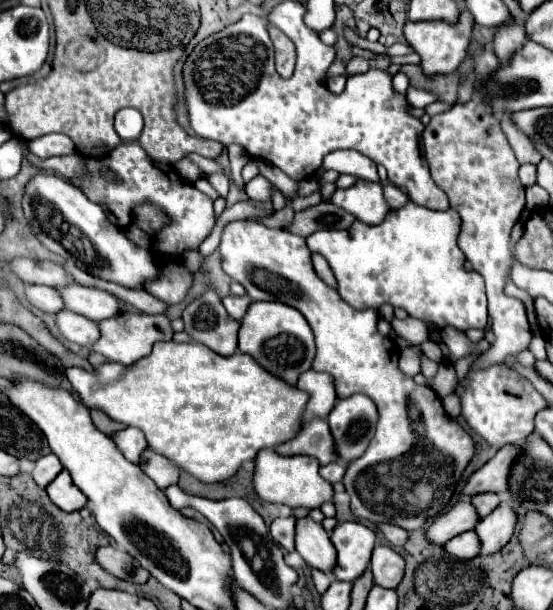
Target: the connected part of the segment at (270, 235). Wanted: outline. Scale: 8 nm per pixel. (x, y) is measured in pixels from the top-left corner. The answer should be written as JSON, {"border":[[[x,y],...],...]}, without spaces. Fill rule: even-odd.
{"border":[[[230,221],[222,229],[220,239],[220,257],[222,257],[222,269],[226,275],[230,275],[234,281],[238,281],[252,301],[280,301],[296,307],[308,321],[308,325],[314,331],[316,339],[316,359],[312,363],[314,371],[324,371],[334,377],[336,393],[338,395],[354,395],[364,393],[368,395],[380,413],[376,435],[372,437],[368,449],[362,457],[348,463],[346,475],[342,479],[352,503],[352,513],[368,519],[372,523],[392,523],[406,531],[418,529],[424,525],[428,517],[438,515],[450,501],[454,487],[466,469],[468,461],[474,455],[474,441],[470,435],[458,425],[456,419],[448,417],[440,397],[426,385],[416,385],[410,377],[402,375],[398,371],[398,345],[382,337],[376,331],[378,313],[372,309],[356,311],[348,303],[344,303],[338,295],[338,291],[326,287],[318,275],[312,269],[310,251],[302,237],[296,237],[292,233],[286,233],[282,229],[270,229],[258,221]],[[410,407],[418,409],[420,421],[424,427],[424,433],[418,433],[414,429],[414,421],[410,419]]]}

